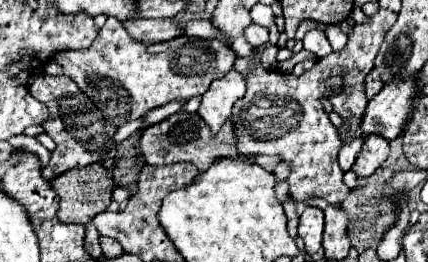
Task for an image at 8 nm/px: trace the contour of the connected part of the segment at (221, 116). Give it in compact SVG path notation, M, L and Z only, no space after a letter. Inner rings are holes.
M233 69L223 79L215 79L201 99L197 115L217 133L231 115L231 107L245 95L245 79Z

